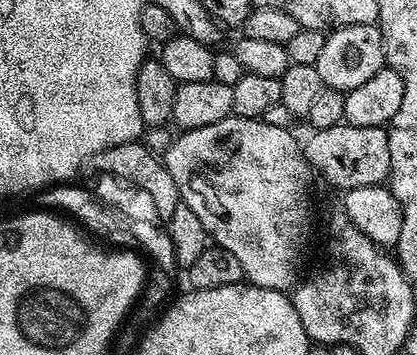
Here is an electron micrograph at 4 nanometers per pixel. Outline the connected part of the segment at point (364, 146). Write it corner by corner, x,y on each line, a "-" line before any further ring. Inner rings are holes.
346,122
320,128
310,133
311,141
305,144
307,163
338,190
383,184
391,174
387,133
386,127
353,126

